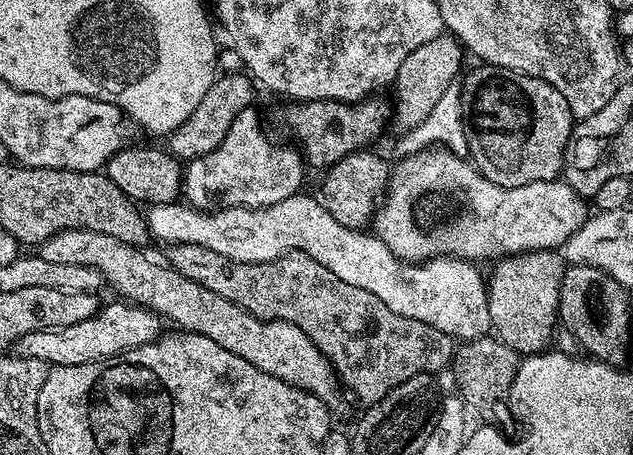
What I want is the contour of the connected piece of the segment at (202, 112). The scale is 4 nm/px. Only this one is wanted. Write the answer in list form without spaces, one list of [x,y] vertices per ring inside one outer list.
[[[245,72],[219,76],[208,87],[208,95],[200,99],[196,111],[192,111],[192,115],[188,115],[188,119],[184,119],[184,123],[180,123],[180,127],[176,127],[173,133],[169,134],[169,152],[183,162],[189,163],[193,157],[205,159],[209,153],[216,151],[224,135],[228,135],[228,127],[232,127],[232,119],[236,119],[240,111],[249,109],[255,104],[254,89],[256,90],[255,82]]]

